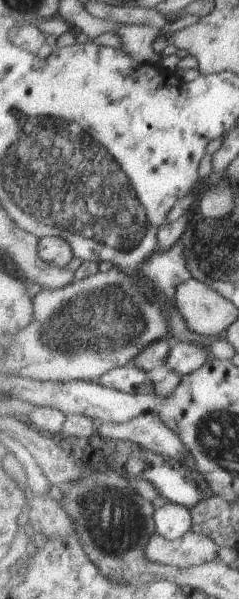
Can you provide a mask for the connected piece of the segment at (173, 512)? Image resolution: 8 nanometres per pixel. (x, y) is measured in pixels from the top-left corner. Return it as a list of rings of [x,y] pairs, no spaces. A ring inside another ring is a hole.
[[[168,502],[154,514],[156,532],[168,541],[177,540],[192,530],[192,512],[181,504]]]

